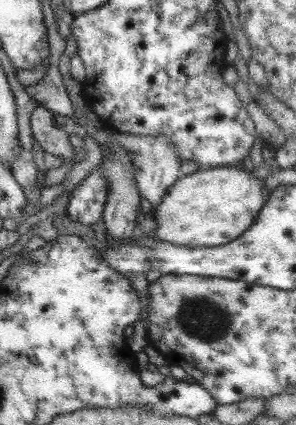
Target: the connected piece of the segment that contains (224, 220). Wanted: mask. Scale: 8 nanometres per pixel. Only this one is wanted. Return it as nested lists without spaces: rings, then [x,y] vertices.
[[[233,165],[205,170],[197,169],[190,174],[181,175],[170,185],[167,193],[162,197],[162,202],[151,209],[156,223],[152,232],[153,236],[155,239],[170,242],[170,244],[190,248],[209,248],[230,243],[252,225],[256,213],[265,205],[269,195],[263,190],[263,187],[264,179],[256,179],[249,170],[243,170]]]

